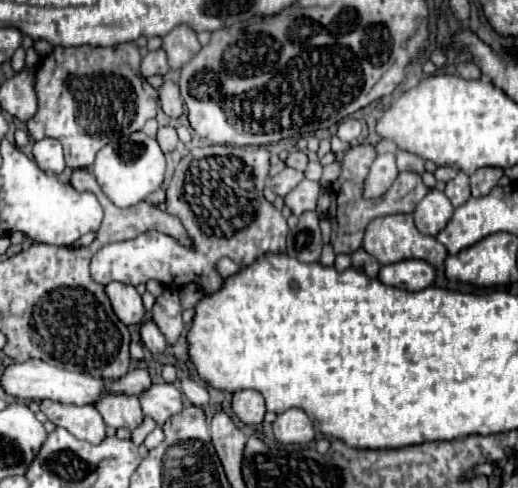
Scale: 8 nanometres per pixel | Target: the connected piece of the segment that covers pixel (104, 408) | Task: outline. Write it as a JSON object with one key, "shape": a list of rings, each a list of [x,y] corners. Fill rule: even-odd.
{"shape":[[[104,395],[100,403],[94,403],[94,407],[100,411],[102,419],[110,427],[126,427],[134,429],[142,423],[144,413],[140,409],[140,403],[134,395]]]}

